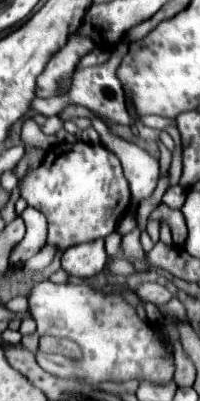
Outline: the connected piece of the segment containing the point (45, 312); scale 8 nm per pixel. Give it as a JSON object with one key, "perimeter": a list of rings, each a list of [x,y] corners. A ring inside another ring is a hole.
{"perimeter":[[[38,281],[34,283],[30,289],[28,289],[28,311],[32,313],[32,317],[36,319],[38,323],[38,335],[54,335],[54,337],[66,337],[66,339],[72,339],[76,341],[82,351],[84,351],[84,359],[78,361],[78,367],[80,367],[80,377],[88,379],[88,381],[126,381],[126,379],[148,379],[148,381],[154,381],[154,383],[166,383],[174,377],[174,359],[168,357],[168,353],[162,349],[160,341],[158,341],[158,335],[154,331],[154,327],[150,327],[146,321],[142,321],[136,311],[118,295],[102,295],[98,293],[96,289],[90,289],[88,285],[70,285],[70,283],[52,283],[52,281]]]}

